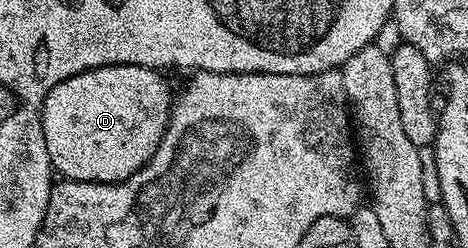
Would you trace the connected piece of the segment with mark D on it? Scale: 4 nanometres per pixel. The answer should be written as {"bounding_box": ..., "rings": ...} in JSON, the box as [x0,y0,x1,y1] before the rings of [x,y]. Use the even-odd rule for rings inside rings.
{"bounding_box":[40,66,172,182],"rings":[[[101,66],[56,84],[42,102],[40,117],[51,167],[72,182],[123,182],[148,164],[170,123],[172,93],[157,69],[148,66]]]}

